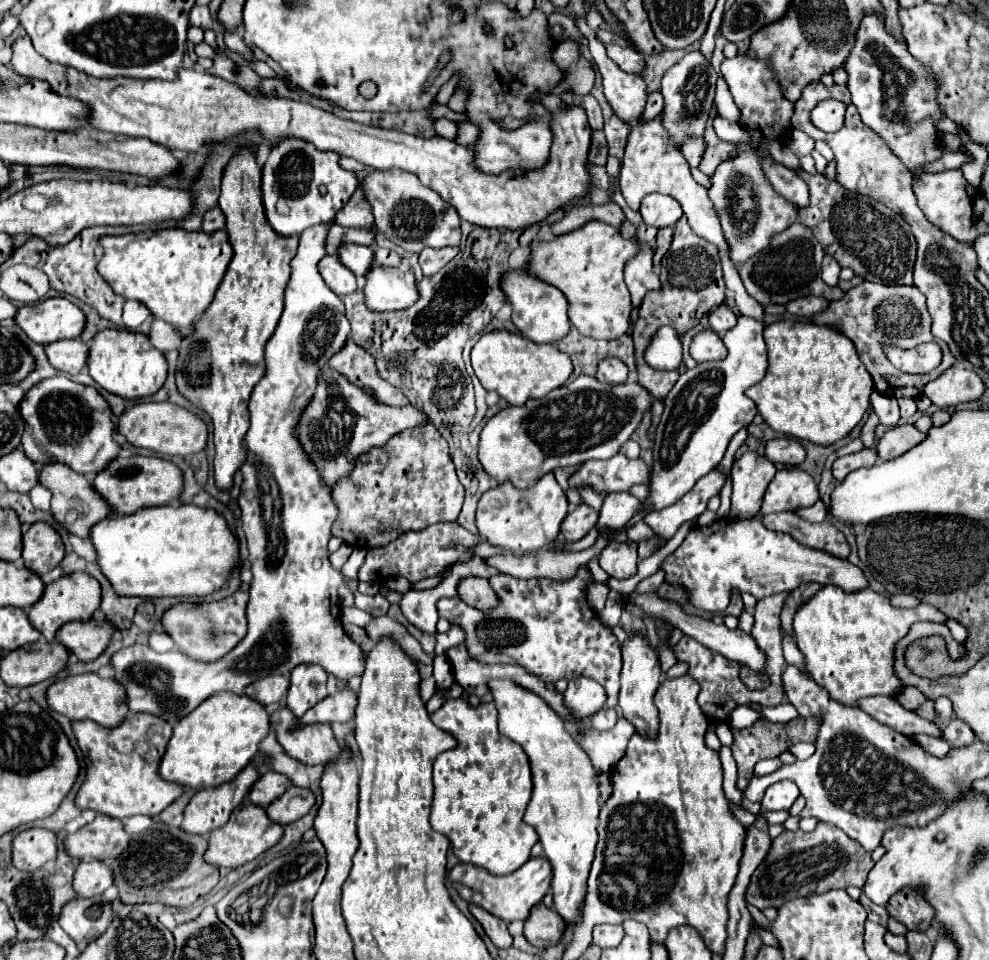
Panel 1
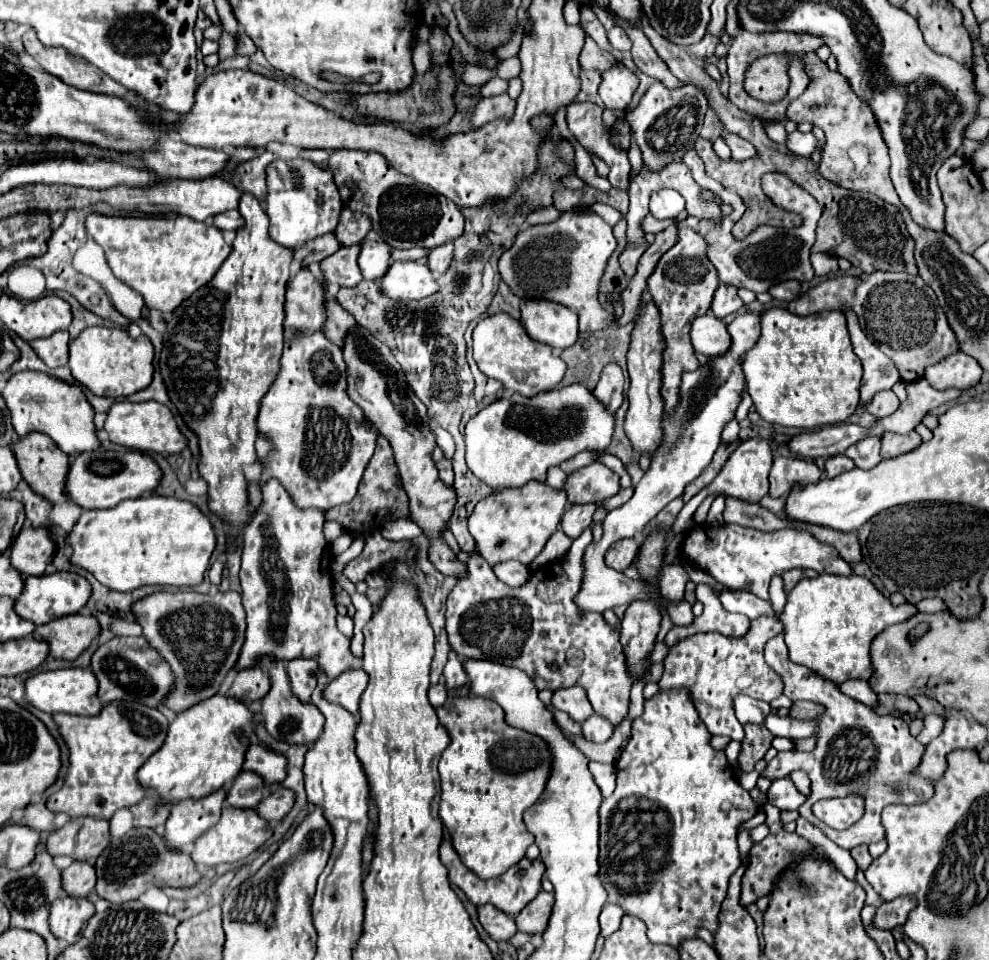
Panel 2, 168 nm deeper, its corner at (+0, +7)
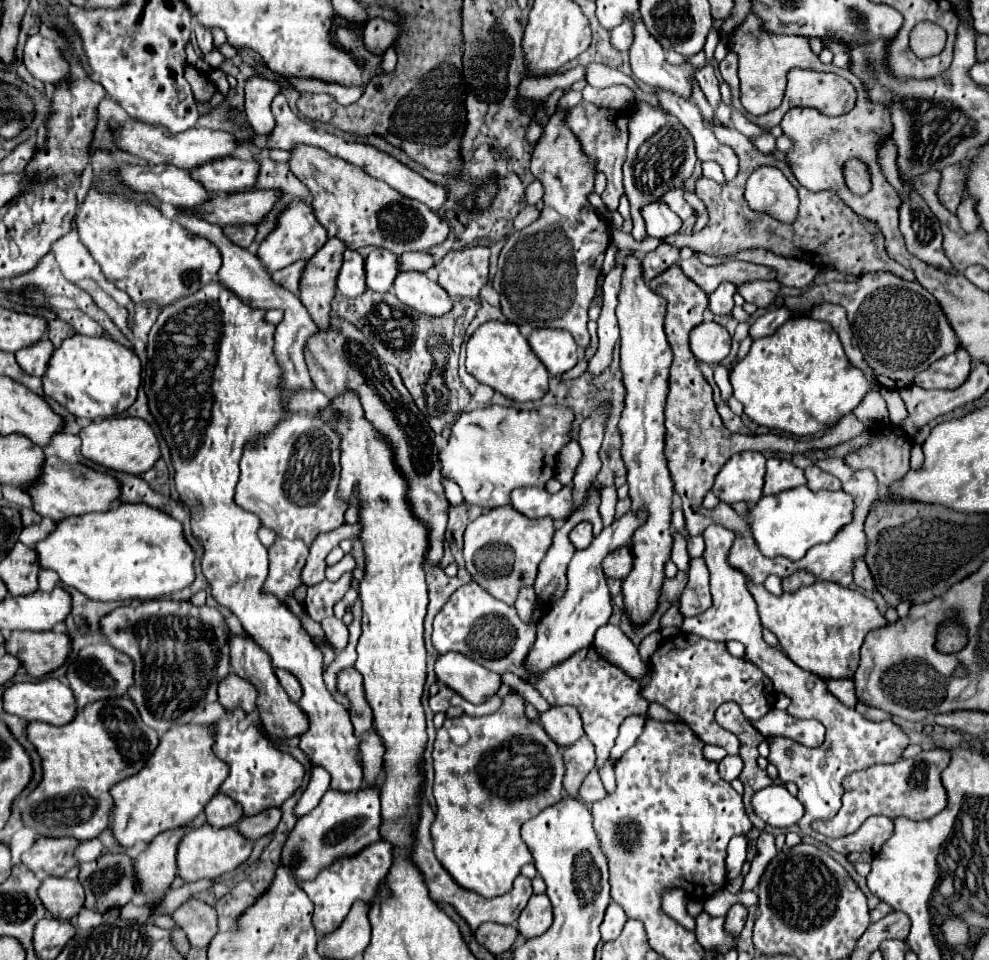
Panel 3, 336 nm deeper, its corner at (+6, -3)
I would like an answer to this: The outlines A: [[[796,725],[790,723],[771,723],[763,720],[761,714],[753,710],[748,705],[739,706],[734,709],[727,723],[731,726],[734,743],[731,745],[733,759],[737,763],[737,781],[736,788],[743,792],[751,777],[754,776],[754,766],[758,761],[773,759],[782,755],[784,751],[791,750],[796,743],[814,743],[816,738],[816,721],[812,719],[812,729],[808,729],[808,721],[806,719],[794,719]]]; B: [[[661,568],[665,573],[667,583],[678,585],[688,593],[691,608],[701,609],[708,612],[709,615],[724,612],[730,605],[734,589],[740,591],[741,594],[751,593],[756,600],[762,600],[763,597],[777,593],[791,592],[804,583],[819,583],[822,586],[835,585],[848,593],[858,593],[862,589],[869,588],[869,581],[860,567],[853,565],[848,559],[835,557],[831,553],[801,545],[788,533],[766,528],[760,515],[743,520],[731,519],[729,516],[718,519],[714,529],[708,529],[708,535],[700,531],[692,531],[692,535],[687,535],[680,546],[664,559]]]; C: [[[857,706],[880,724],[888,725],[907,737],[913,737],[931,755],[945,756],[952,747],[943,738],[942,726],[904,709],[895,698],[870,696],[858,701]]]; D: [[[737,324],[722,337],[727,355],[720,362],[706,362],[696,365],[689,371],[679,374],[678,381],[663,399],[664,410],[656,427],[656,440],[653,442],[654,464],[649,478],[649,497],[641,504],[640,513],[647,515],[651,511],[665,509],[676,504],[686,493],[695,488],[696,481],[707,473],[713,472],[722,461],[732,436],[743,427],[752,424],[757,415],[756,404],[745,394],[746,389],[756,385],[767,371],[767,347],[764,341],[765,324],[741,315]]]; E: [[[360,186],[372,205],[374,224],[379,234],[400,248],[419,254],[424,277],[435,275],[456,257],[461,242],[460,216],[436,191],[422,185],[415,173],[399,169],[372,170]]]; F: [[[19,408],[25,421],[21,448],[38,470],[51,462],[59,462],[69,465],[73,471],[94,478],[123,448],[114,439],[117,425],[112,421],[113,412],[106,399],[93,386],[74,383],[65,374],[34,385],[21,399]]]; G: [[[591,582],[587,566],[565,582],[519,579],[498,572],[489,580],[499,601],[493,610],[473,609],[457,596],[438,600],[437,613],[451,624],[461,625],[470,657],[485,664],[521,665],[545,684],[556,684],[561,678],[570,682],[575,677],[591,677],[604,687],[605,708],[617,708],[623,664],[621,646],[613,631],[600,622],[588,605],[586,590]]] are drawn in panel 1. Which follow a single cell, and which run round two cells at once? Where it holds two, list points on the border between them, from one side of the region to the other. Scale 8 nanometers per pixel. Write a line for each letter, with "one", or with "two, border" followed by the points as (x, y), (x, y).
A: two, border (762, 720), (759, 719), (749, 727), (731, 728)
B: one
C: two, border (912, 736), (922, 733), (943, 738)
D: one
E: two, border (457, 247), (455, 245), (424, 247), (419, 254)
F: one
G: one

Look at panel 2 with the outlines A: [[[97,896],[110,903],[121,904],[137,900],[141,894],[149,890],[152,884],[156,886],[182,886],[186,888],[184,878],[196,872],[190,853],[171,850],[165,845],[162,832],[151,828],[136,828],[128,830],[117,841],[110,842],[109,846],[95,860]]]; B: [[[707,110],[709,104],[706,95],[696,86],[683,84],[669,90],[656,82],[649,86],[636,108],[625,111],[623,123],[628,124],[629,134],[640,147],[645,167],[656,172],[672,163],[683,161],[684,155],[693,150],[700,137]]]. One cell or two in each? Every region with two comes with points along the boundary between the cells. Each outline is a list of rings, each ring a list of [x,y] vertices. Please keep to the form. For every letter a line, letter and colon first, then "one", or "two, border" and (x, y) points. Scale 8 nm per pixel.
A: one
B: one

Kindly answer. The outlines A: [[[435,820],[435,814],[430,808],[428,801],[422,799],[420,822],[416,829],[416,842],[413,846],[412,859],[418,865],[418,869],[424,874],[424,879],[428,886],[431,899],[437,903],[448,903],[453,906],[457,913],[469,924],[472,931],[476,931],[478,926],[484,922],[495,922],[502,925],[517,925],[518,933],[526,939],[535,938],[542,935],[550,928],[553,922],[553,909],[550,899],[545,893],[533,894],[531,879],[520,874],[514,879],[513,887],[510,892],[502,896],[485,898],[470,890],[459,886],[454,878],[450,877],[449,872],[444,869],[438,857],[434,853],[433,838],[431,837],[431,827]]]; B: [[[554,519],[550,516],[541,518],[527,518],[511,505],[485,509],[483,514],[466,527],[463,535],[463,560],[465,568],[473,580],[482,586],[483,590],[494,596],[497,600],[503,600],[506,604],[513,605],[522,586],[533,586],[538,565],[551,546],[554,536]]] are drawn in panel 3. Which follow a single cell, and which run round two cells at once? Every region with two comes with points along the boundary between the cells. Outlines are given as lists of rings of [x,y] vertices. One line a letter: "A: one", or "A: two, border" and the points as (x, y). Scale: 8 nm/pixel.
A: two, border (533, 894), (521, 910), (516, 923)
B: one

